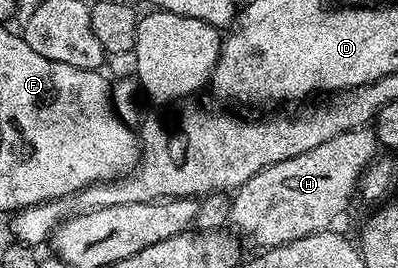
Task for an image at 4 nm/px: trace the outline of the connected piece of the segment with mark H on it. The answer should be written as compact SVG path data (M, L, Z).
M364 127L329 139L329 143L321 143L313 147L313 151L305 151L305 155L297 155L293 159L285 159L281 163L273 163L265 167L265 171L257 171L240 188L234 190L231 197L230 224L235 225L234 232L248 237L260 250L272 249L285 243L293 243L293 239L301 239L305 235L322 233L330 230L331 225L347 209L351 196L356 196L360 188L367 166L376 160L377 142L374 128Z

